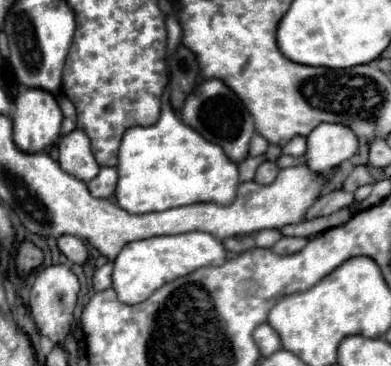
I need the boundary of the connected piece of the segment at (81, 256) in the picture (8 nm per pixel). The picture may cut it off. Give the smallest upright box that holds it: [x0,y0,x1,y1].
[58,235,88,265]

